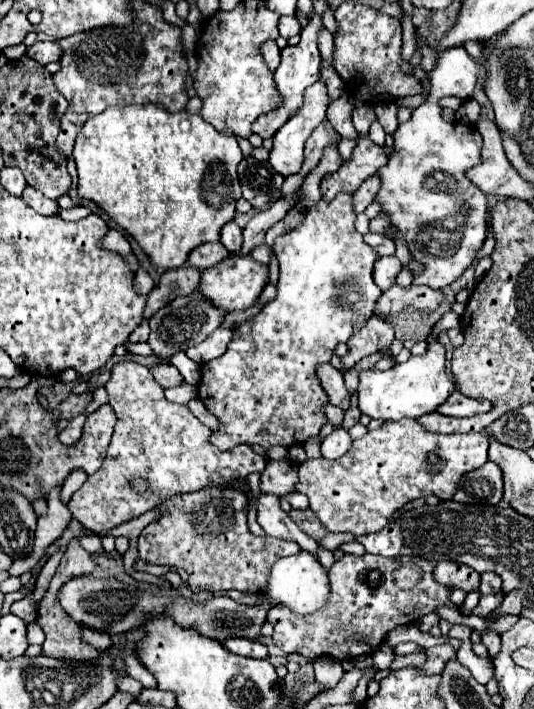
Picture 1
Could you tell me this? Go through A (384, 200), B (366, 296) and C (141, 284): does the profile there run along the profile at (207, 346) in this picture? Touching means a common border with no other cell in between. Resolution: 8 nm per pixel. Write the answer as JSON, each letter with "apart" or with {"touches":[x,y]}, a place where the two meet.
{"A":"apart","B":{"touches":[222,353]},"C":"apart"}

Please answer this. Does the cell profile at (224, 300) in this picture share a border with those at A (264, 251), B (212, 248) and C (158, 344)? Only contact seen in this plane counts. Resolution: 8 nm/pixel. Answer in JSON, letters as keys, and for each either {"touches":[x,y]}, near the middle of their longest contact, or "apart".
{"A":{"touches":[257,261]},"B":{"touches":[216,263]},"C":{"touches":[210,301]}}

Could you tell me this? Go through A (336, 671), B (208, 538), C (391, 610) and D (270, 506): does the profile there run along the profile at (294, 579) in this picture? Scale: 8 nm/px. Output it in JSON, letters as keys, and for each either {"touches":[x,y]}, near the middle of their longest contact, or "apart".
{"A":"apart","B":{"touches":[273,565]},"C":{"touches":[316,609]},"D":{"touches":[308,552]}}

